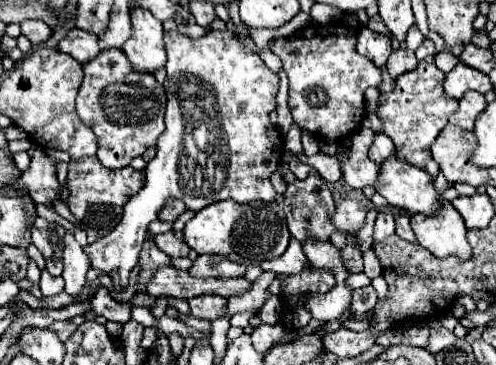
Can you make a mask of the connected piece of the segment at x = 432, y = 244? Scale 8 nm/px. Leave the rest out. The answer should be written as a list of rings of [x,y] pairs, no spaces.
[[[445,203],[435,217],[411,215],[411,227],[419,245],[423,245],[439,259],[445,259],[449,255],[463,261],[471,259],[471,245],[467,243],[465,221],[451,203]]]

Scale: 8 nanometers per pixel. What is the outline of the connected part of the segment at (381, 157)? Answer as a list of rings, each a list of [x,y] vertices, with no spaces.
[[[383,133],[375,135],[373,145],[371,145],[371,149],[369,149],[369,159],[371,159],[373,163],[377,163],[377,165],[383,165],[389,157],[395,157],[395,149],[393,149],[391,139],[389,139],[387,135],[383,135]]]

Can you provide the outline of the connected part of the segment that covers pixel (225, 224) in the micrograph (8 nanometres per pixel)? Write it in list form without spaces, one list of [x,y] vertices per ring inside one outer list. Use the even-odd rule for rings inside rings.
[[[219,201],[203,207],[203,211],[195,213],[191,221],[185,223],[183,237],[191,249],[201,253],[219,253],[227,259],[241,265],[259,265],[267,259],[283,255],[291,233],[285,223],[283,209],[273,203],[251,201],[251,203],[235,203],[235,201]],[[233,237],[233,243],[231,243]]]

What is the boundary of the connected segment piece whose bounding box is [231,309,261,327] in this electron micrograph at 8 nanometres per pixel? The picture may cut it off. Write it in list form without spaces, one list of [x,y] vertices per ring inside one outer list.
[[[257,309],[257,311],[243,311],[243,313],[235,313],[235,315],[231,317],[231,325],[233,325],[233,327],[247,327],[247,325],[249,325],[249,321],[251,321],[255,315],[259,315],[259,311],[261,311],[261,309]]]

